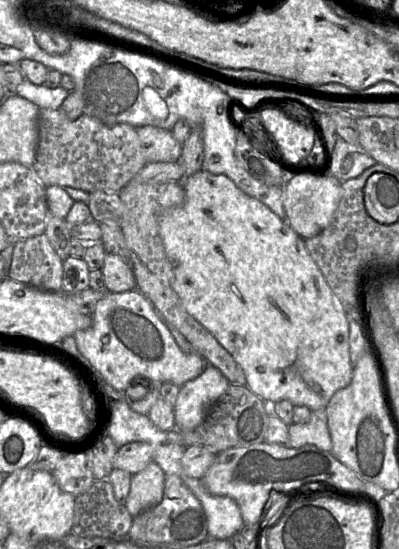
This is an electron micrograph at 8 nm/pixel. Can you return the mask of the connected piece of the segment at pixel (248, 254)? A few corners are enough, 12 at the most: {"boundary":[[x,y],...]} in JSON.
{"boundary":[[225,175],[159,234],[186,311],[263,401],[325,409],[349,321],[302,239]]}

